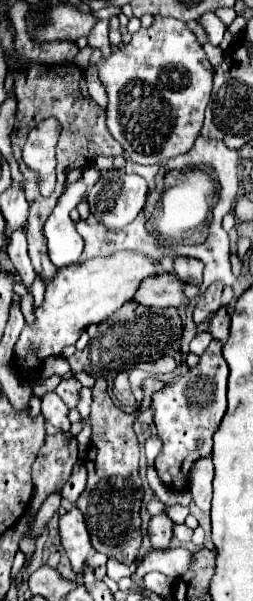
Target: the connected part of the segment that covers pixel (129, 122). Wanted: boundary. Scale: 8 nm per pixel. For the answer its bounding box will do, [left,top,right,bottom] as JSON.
[98,16,214,164]

